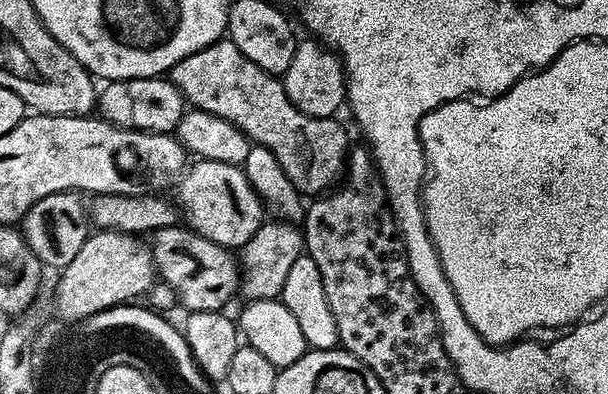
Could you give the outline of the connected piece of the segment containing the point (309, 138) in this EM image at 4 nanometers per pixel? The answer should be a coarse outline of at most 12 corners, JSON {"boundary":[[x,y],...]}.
{"boundary":[[232,40],[182,58],[191,107],[270,149],[305,197],[341,179],[339,119],[302,114]]}

